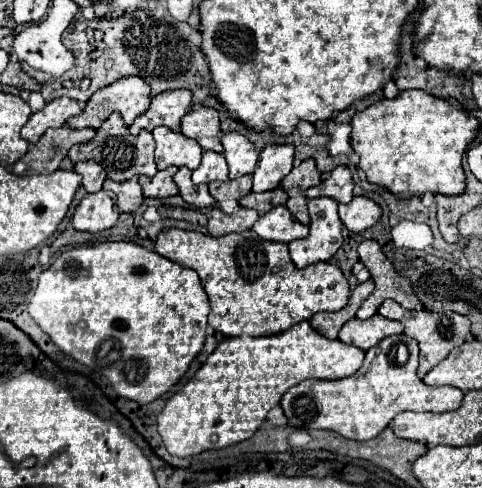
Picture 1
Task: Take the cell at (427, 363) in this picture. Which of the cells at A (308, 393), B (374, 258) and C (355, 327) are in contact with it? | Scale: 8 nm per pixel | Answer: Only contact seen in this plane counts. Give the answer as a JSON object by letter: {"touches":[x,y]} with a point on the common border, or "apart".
{"A":{"touches":[417,345]},"B":{"touches":[397,303]},"C":{"touches":[392,319]}}

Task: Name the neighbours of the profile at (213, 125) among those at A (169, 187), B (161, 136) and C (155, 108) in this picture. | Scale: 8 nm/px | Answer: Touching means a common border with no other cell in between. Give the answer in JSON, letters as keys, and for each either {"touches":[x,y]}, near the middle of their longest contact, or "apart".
{"A":"apart","B":{"touches":[192,138]},"C":{"touches":[182,118]}}

